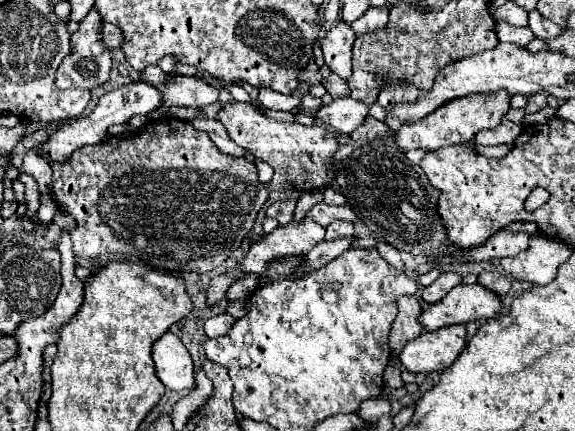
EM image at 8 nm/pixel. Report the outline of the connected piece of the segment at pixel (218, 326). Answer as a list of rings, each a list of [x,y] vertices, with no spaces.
[[[219,314],[219,316],[211,316],[205,320],[205,334],[209,338],[217,338],[217,336],[225,336],[225,332],[229,332],[229,328],[233,326],[233,316],[229,314]]]

